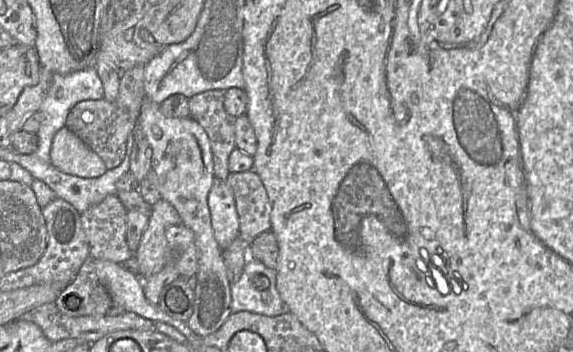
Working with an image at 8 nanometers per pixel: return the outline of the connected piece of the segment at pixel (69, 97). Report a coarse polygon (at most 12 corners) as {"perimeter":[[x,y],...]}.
{"perimeter":[[96,67],[53,73],[38,109],[34,154],[50,163],[53,138],[71,108],[104,99]]}

